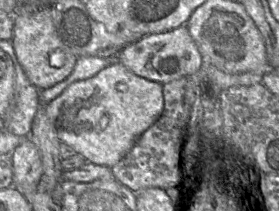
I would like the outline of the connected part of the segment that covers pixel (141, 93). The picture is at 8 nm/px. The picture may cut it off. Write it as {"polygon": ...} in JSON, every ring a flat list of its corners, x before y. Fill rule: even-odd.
{"polygon":[[114,61,96,75,73,82,45,105,48,118,61,142,71,146,88,162,112,168,134,146,139,137,161,116,164,107,163,84,140,77]]}

